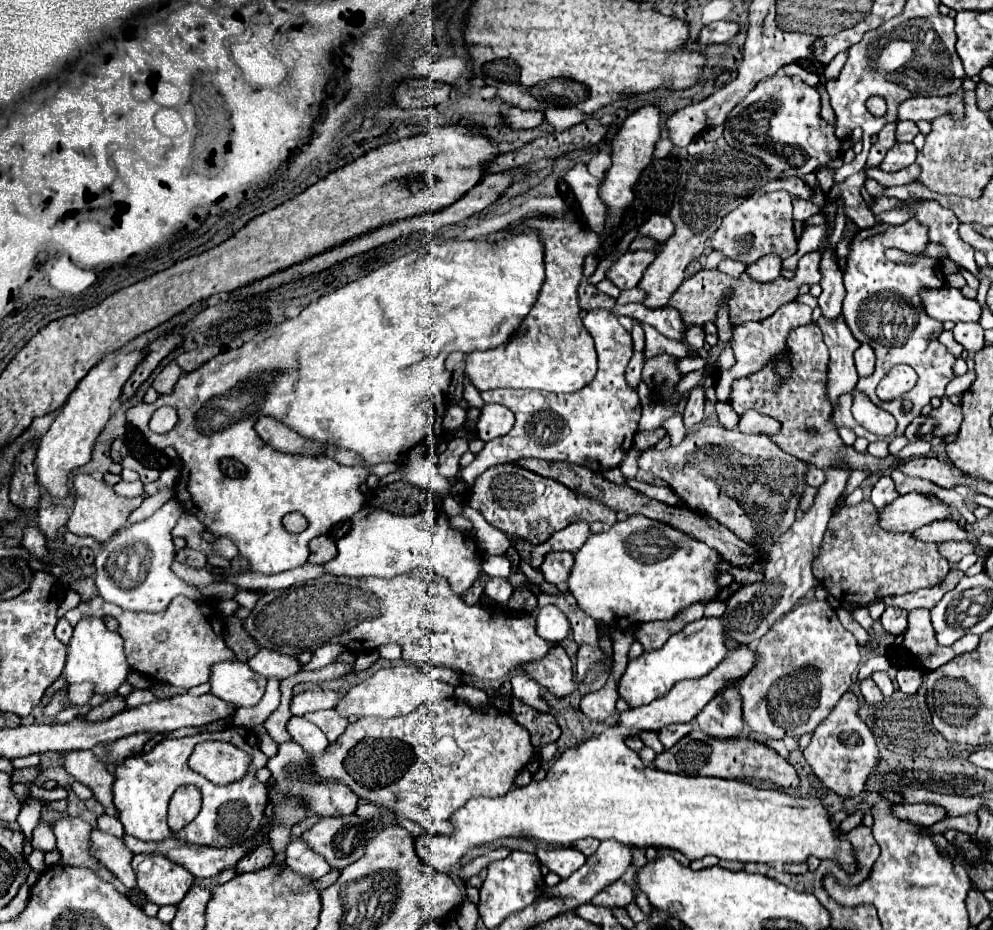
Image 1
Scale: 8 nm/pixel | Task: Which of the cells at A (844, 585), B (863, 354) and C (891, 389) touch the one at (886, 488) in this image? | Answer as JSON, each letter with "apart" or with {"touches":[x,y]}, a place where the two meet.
{"A":{"touches":[874,505]},"B":"apart","C":"apart"}

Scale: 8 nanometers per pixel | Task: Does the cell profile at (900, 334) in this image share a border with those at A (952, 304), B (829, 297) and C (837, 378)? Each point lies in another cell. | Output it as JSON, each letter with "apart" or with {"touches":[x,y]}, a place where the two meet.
{"A":{"touches":[924,306]},"B":{"touches":[845,292]},"C":{"touches":[849,329]}}

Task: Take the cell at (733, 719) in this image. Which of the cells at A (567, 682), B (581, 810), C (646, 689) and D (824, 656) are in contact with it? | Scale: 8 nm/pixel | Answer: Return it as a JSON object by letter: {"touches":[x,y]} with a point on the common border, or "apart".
{"A":"apart","B":{"touches":[712,699]},"C":"apart","D":{"touches":[741,707]}}

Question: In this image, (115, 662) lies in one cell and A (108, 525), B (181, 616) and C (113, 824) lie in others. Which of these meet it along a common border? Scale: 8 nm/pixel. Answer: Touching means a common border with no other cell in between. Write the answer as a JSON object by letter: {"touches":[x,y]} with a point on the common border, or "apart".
{"A":"apart","B":{"touches":[123,650]},"C":"apart"}

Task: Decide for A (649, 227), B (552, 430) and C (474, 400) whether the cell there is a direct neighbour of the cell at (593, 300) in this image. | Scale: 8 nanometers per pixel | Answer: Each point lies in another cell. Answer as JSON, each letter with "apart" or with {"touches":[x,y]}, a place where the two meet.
{"A":"apart","B":{"touches":[600,307]},"C":"apart"}

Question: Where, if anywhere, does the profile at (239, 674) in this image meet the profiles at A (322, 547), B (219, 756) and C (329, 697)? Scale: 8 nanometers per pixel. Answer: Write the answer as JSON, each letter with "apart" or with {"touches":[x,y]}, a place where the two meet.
{"A":"apart","B":"apart","C":"apart"}

